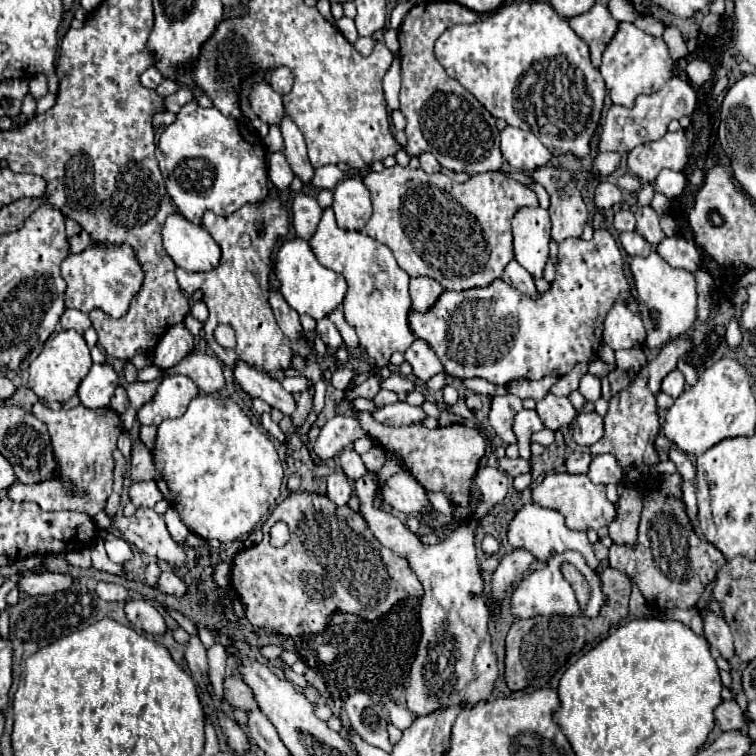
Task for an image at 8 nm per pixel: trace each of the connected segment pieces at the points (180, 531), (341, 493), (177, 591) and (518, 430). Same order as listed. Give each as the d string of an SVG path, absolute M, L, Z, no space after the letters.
M169 507L163 517L165 517L167 529L169 529L169 533L173 535L173 539L177 539L179 543L183 543L183 541L185 541L185 535L187 535L187 527L185 527L185 523L181 521L179 513L177 513L173 507Z
M333 473L327 477L327 497L335 505L345 505L351 497L351 483L343 473Z
M163 571L159 577L159 589L167 595L181 597L187 593L187 585L173 573L173 571Z
M521 409L517 415L515 415L515 421L513 421L513 433L517 437L517 445L519 445L519 455L523 455L527 459L529 455L529 443L531 443L531 435L535 431L541 431L543 429L543 423L539 419L539 415L535 411L529 411L529 409Z

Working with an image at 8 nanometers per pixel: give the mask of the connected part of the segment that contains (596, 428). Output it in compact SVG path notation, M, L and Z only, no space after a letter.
M595 411L591 413L579 413L577 423L573 427L573 439L579 445L593 445L603 437L603 417Z

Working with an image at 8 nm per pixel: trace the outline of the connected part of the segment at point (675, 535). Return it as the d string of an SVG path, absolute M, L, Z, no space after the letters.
M651 491L643 499L637 545L611 545L609 565L625 573L639 587L651 607L691 609L697 605L705 587L715 579L717 571L725 565L725 557L711 543L695 535L683 501Z

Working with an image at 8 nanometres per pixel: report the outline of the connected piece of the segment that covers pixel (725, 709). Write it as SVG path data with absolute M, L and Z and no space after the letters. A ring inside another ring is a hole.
M731 699L731 701L721 701L717 707L715 707L715 719L717 723L721 725L723 731L737 731L737 729L743 729L745 727L745 721L743 721L743 711L739 709L739 705Z

